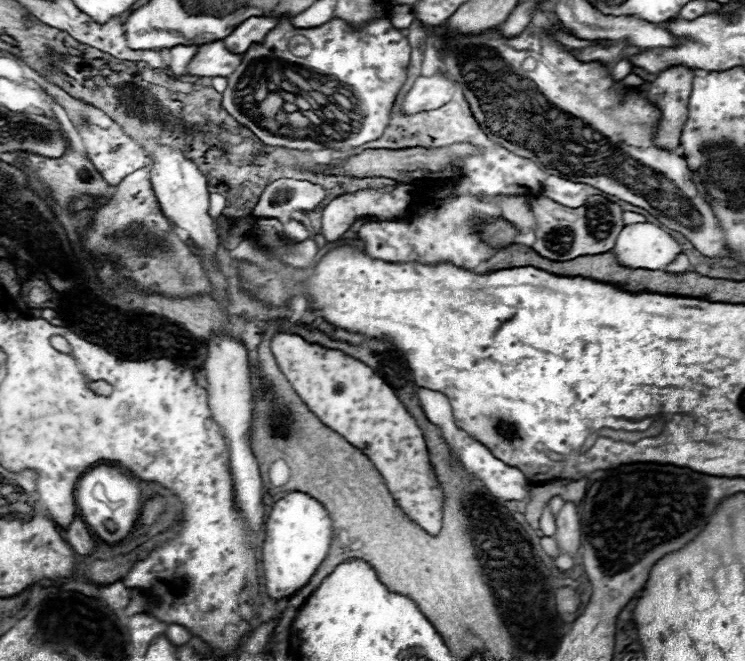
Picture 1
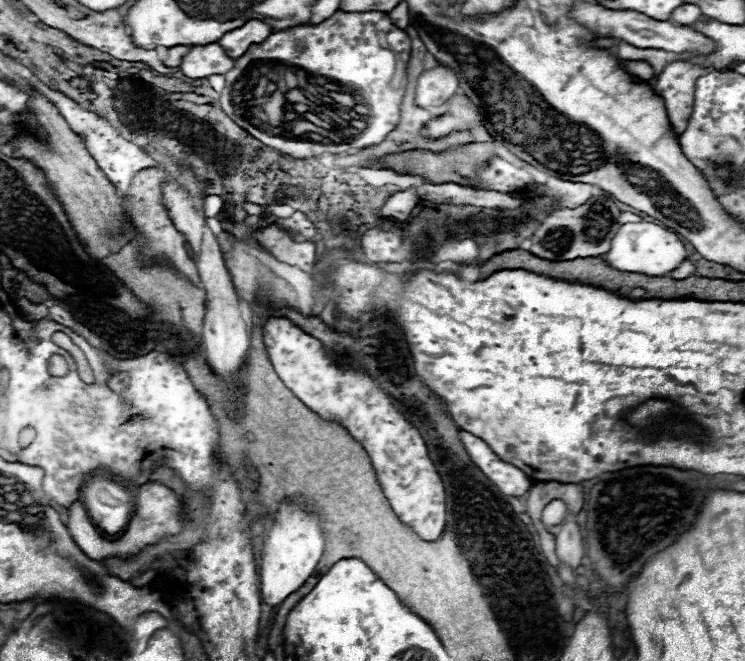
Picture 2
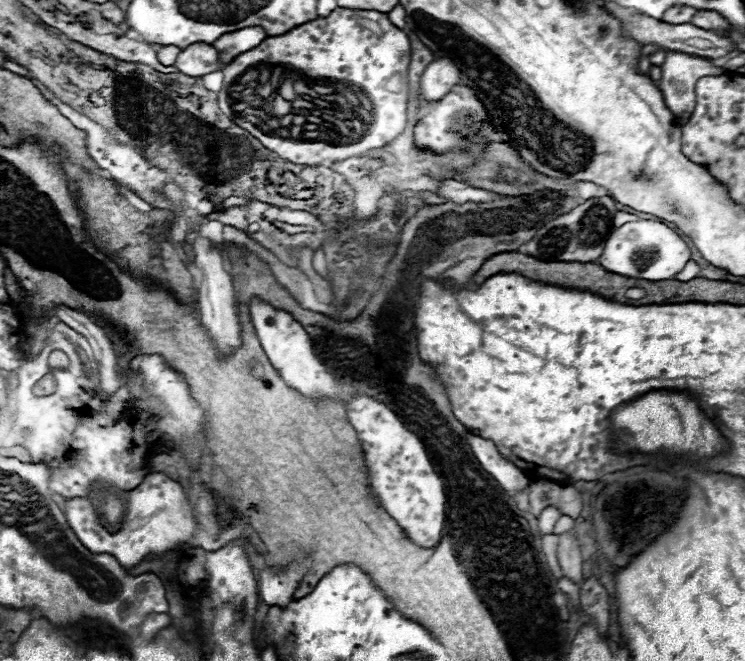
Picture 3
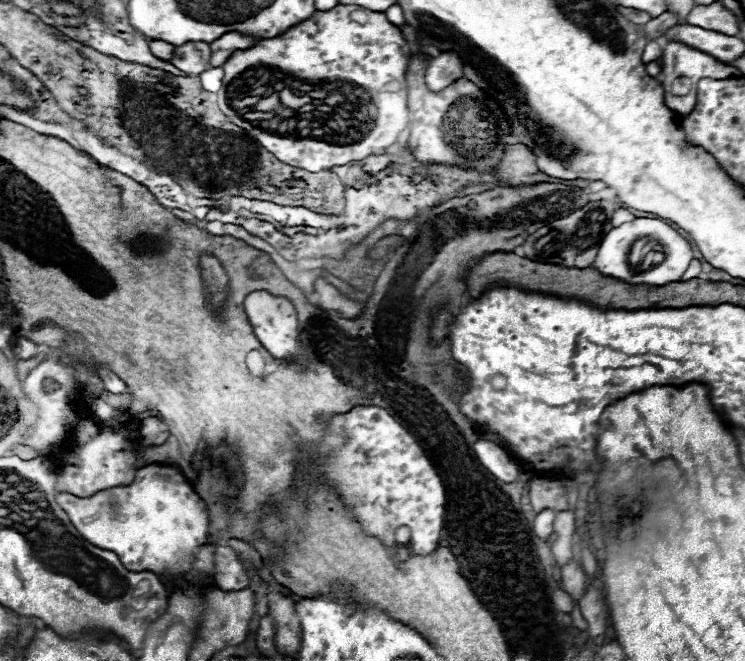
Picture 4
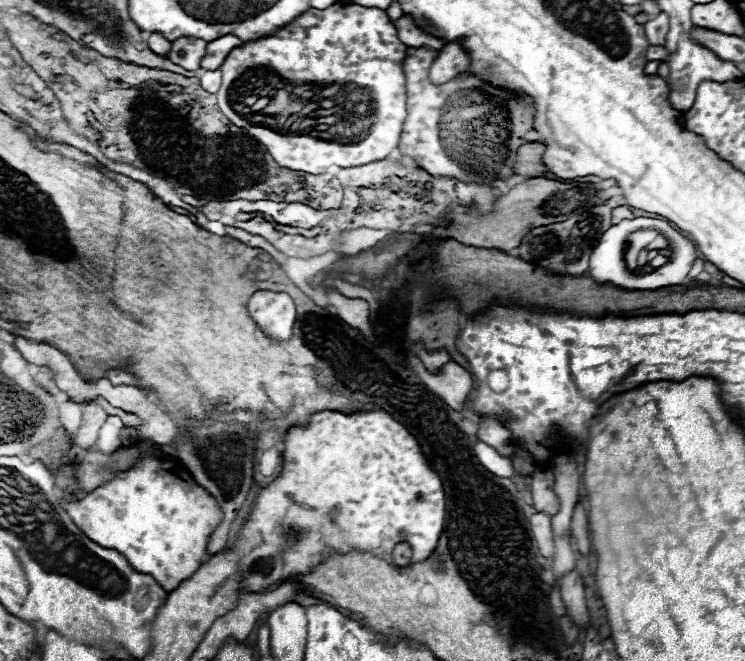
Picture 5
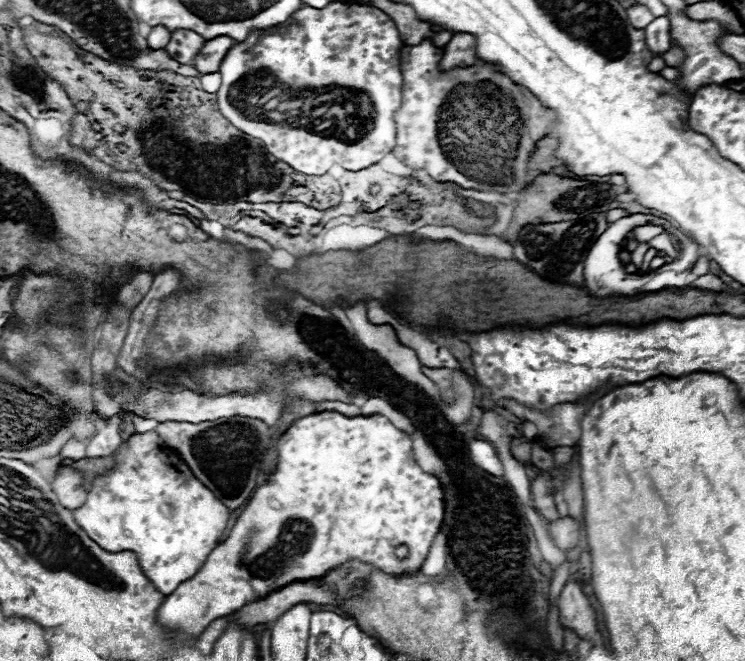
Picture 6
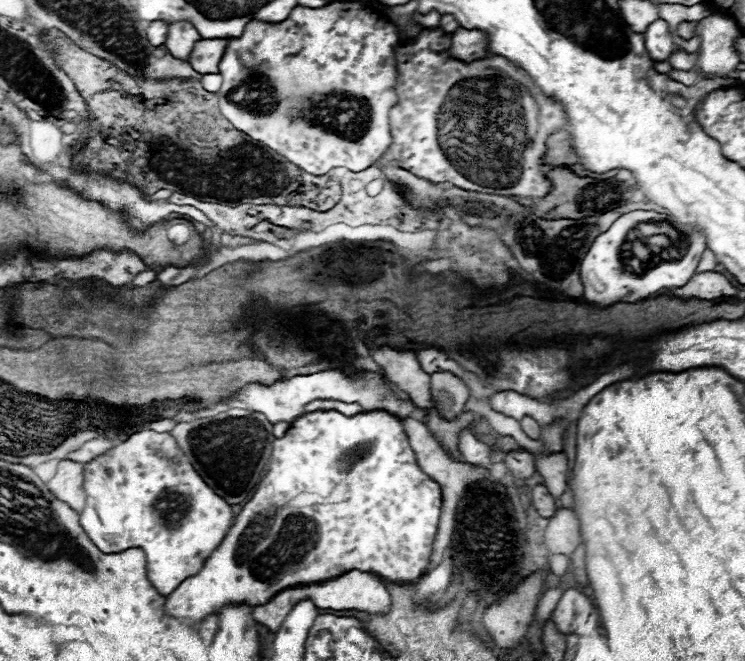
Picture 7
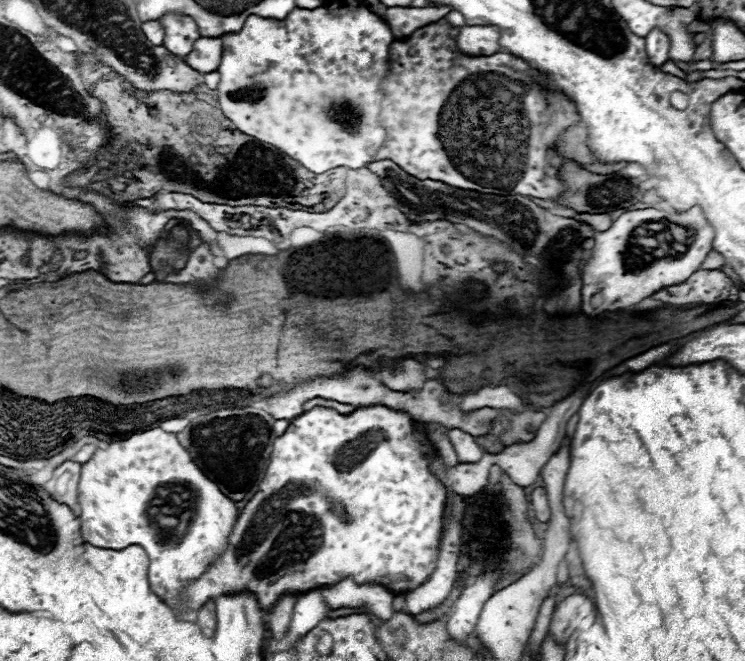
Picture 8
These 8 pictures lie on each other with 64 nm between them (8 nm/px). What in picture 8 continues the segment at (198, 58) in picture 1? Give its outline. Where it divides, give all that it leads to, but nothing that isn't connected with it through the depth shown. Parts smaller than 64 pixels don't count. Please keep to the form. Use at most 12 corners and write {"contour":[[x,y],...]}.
{"contour":[[166,14],[164,46],[186,58],[200,38],[190,16]]}

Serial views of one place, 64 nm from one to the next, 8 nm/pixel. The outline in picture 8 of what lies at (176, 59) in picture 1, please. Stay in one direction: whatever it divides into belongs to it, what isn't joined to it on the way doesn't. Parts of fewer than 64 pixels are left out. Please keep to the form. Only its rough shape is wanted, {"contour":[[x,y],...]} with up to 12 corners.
{"contour":[[158,20],[144,22],[146,38],[154,46],[164,40],[164,28]]}

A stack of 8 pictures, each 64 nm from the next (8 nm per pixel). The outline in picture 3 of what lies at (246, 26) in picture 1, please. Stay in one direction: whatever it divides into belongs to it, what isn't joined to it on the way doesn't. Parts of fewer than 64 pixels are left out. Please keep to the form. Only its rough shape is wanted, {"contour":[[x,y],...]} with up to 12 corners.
{"contour":[[260,26],[220,36],[212,46],[228,64],[268,34]]}

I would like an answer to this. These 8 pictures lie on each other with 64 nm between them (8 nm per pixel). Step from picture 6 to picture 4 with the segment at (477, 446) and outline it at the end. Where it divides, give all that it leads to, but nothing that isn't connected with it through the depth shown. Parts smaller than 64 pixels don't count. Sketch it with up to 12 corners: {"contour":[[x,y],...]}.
{"contour":[[476,440],[474,452],[480,464],[498,480],[518,480],[518,466],[500,446]]}

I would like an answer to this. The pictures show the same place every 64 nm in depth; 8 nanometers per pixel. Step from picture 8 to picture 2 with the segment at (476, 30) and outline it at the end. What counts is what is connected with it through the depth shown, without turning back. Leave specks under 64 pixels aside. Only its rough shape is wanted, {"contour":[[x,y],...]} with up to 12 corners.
{"contour":[[450,68],[422,72],[414,102],[420,108],[446,104],[458,88]]}

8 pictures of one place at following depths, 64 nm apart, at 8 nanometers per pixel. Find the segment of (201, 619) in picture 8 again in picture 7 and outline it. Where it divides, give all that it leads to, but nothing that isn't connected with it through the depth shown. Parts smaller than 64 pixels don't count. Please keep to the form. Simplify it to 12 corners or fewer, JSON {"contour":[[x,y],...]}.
{"contour":[[218,616],[200,624],[200,638],[212,642],[218,632]]}

